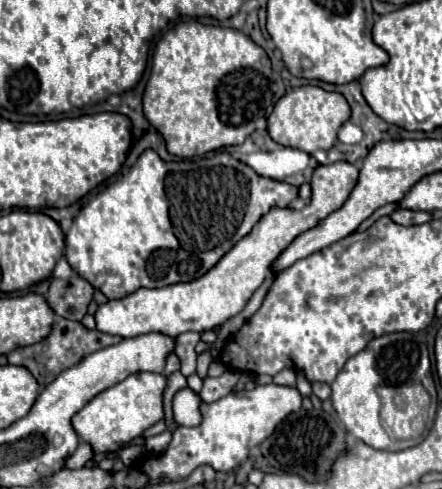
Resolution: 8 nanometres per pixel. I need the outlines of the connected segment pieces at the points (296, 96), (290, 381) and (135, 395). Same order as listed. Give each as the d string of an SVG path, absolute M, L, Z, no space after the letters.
M300 86L286 92L268 116L268 132L274 142L314 154L316 150L330 150L338 140L338 130L350 120L350 106L338 92L326 92L318 86Z
M282 370L280 374L274 376L274 382L280 384L280 386L290 386L294 388L296 386L296 374L292 370Z
M152 372L130 374L126 380L100 392L80 412L76 412L72 416L72 426L78 438L92 446L94 454L116 450L128 444L130 440L142 436L146 428L150 428L152 424L164 418L162 410L164 388L166 388L166 378L162 374L152 374Z

